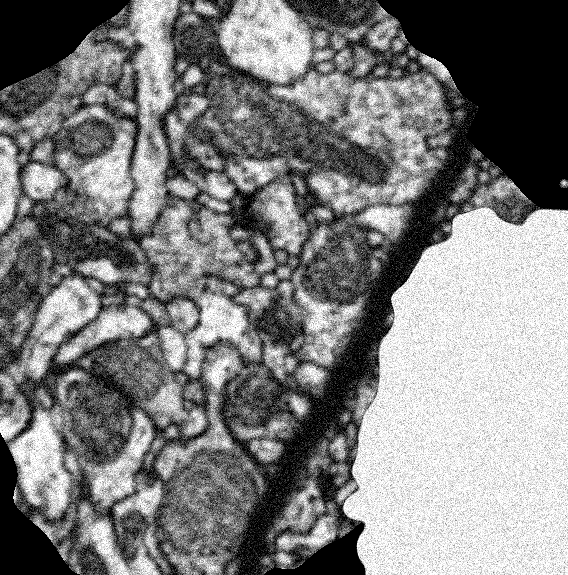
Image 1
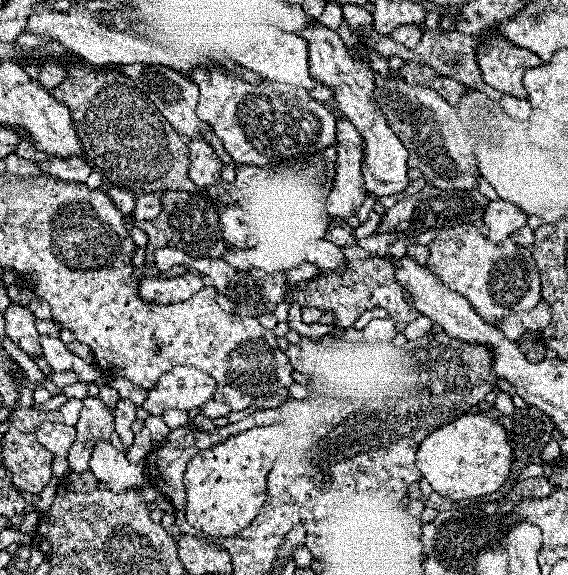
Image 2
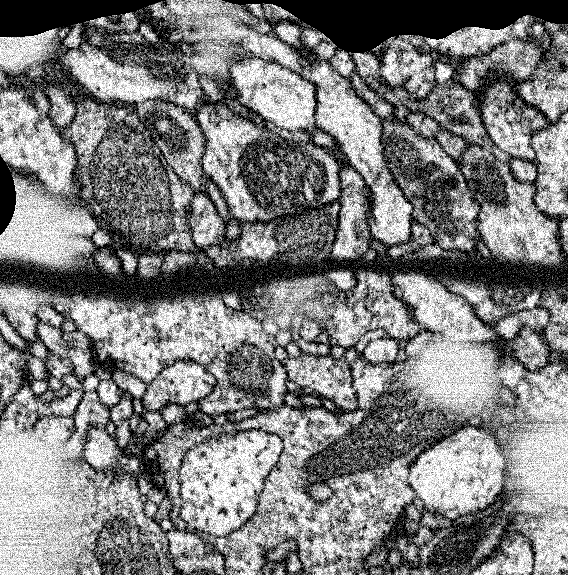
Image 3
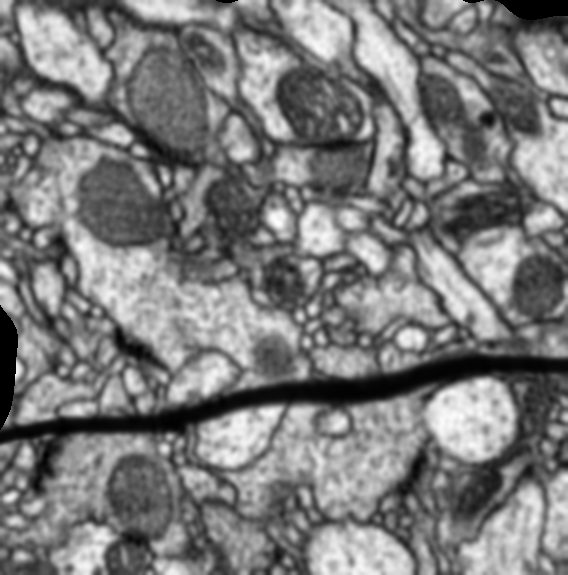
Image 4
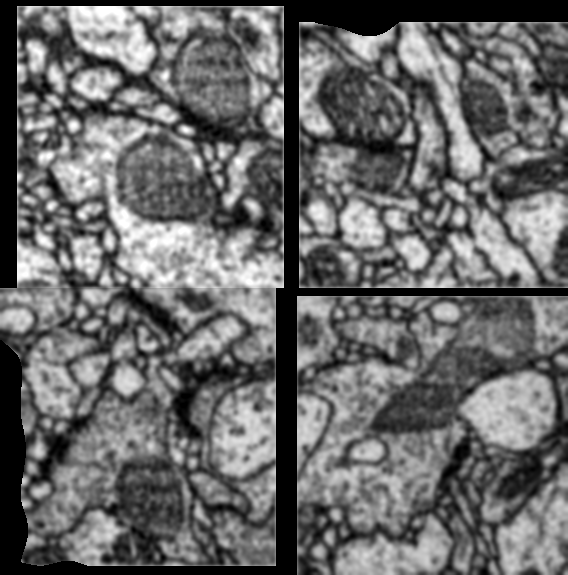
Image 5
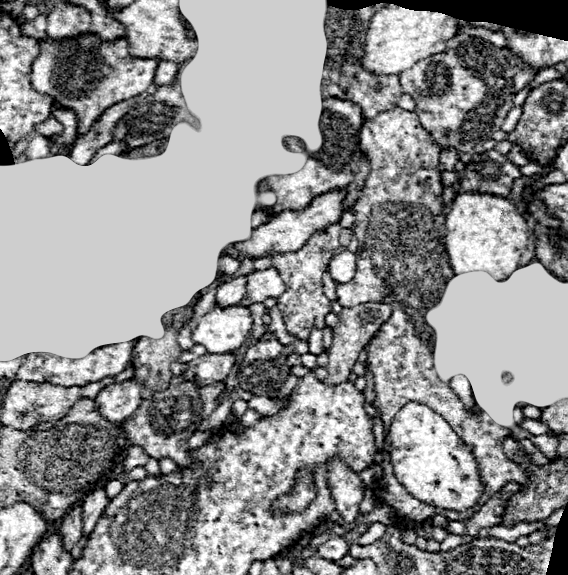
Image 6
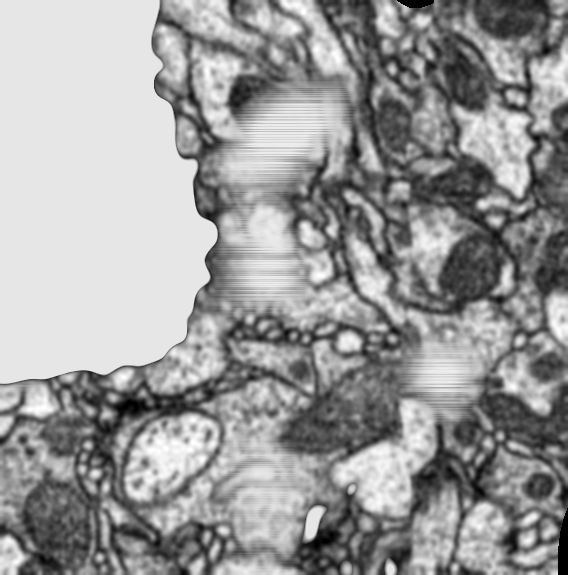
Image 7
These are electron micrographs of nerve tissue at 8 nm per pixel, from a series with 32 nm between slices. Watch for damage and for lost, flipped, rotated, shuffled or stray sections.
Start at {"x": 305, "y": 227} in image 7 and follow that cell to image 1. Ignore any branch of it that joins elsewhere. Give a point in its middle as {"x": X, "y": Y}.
{"x": 173, "y": 344}

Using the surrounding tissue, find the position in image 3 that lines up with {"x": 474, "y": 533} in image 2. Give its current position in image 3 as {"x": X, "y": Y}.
{"x": 467, "y": 552}

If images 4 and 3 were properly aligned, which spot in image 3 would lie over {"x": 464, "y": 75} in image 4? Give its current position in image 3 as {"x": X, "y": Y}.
{"x": 425, "y": 136}

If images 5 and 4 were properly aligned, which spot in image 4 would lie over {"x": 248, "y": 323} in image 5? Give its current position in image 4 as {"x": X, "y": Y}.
{"x": 236, "y": 364}

